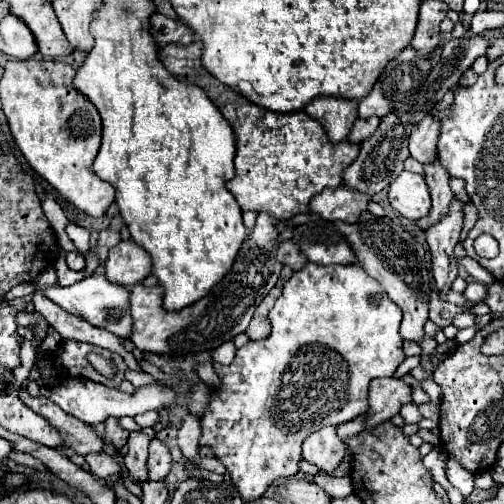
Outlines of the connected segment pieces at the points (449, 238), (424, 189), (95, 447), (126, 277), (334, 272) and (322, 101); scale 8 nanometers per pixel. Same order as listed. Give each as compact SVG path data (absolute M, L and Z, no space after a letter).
M452 200L448 216L444 216L438 224L426 230L426 242L432 254L432 276L436 288L440 290L440 298L444 298L454 278L458 276L458 260L454 256L454 246L458 244L462 230L462 202Z
M402 172L388 190L390 206L404 218L420 220L430 210L430 192L424 176Z
M20 390L20 400L28 404L36 414L44 416L62 434L66 448L72 448L82 456L90 452L106 452L104 450L106 442L96 434L96 430L90 424L84 424L82 420L68 416L66 412L62 412L60 406L56 406L46 396L32 398L26 390Z
M126 240L110 248L106 260L106 278L110 282L132 288L140 284L152 270L152 258L134 242Z
M308 262L284 284L282 296L270 310L272 332L260 342L248 342L236 350L230 366L214 364L222 380L220 390L210 392L208 408L200 418L200 446L206 446L226 466L244 502L252 502L278 478L298 474L302 442L308 432L322 426L338 426L368 410L368 386L372 378L392 376L406 358L400 338L402 312L360 264L320 266Z
M316 98L304 108L314 120L318 120L328 132L332 142L340 142L352 130L354 120L358 118L358 102L346 98Z

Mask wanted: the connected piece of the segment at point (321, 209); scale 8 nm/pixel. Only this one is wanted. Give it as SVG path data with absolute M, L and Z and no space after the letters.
M342 184L338 188L324 188L312 198L310 208L326 220L344 220L352 224L360 218L362 212L368 210L368 204L370 196L364 196L362 192Z

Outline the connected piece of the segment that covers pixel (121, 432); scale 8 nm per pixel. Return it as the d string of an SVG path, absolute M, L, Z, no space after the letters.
M108 418L106 420L106 434L104 440L112 446L112 448L122 448L128 442L128 432L120 426L118 418Z

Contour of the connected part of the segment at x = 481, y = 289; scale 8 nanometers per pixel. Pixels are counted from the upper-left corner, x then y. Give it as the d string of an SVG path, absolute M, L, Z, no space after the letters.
M468 282L466 290L464 290L464 296L468 300L472 300L472 302L482 302L484 296L486 296L486 290L488 288L484 284L480 284L480 282Z

